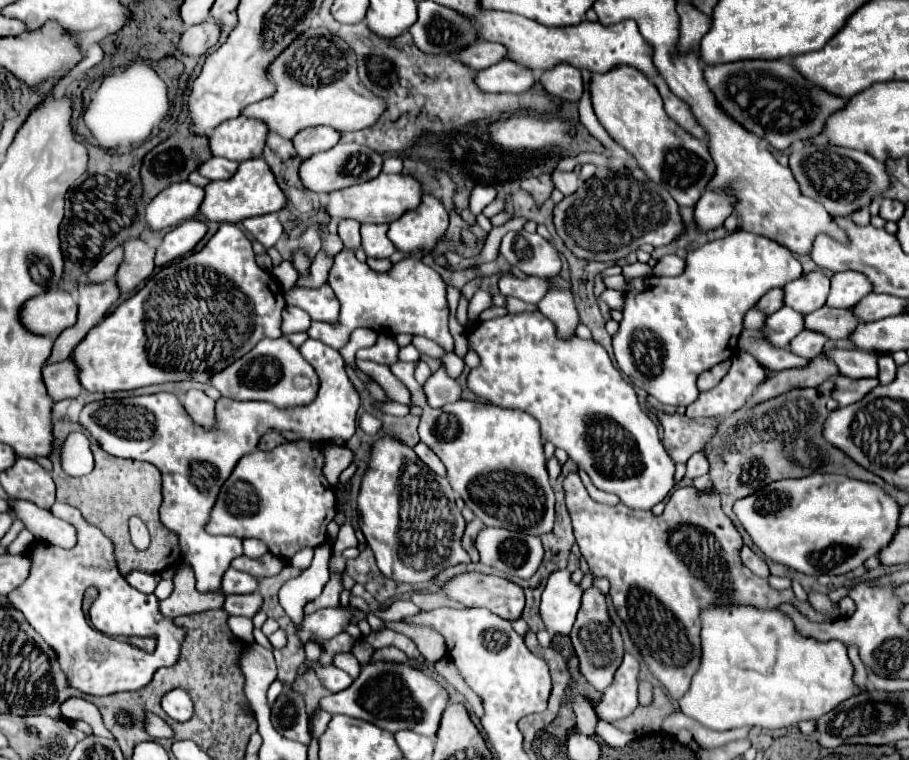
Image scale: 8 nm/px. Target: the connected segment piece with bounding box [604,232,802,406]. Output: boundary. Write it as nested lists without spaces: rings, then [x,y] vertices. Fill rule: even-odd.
[[[736,232],[722,240],[714,240],[694,250],[686,258],[686,270],[674,278],[636,278],[630,284],[622,276],[604,278],[608,288],[622,290],[626,294],[624,318],[620,330],[614,336],[614,356],[620,370],[630,376],[632,384],[646,390],[660,404],[688,406],[698,398],[696,378],[702,370],[716,366],[718,362],[736,354],[738,334],[742,330],[744,314],[756,306],[756,302],[772,288],[782,288],[802,274],[800,262],[780,246],[778,242],[756,236],[752,232]]]

